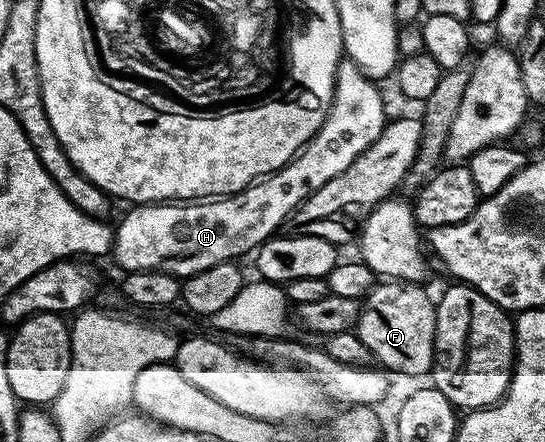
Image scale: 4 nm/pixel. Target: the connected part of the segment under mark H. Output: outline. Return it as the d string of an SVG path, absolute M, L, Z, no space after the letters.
M348 58L338 63L334 97L326 112L326 121L316 130L314 137L309 140L302 151L290 160L280 170L271 176L264 176L254 181L244 190L235 192L232 196L219 196L193 202L159 202L156 204L139 204L131 207L130 213L114 228L114 247L112 260L122 267L123 273L152 270L153 272L171 272L173 276L185 278L200 270L208 270L208 266L228 264L237 261L237 256L245 252L253 253L264 241L270 239L285 225L290 216L306 199L324 182L332 182L336 174L344 174L376 138L384 131L388 123L386 116L386 100L377 83L356 67Z

